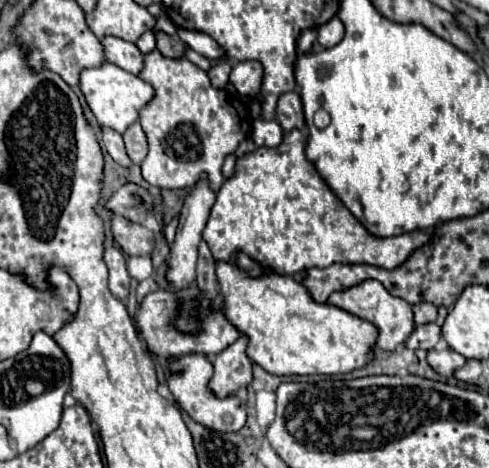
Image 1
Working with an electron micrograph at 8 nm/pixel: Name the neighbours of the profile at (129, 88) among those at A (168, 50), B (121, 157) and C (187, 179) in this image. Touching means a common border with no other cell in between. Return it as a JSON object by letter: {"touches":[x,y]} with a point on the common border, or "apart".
{"A":"apart","B":{"touches":[112,129]},"C":{"touches":[151,99]}}

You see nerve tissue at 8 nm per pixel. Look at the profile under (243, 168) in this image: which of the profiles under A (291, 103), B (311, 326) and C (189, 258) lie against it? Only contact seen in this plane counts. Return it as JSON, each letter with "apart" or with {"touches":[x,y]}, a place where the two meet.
{"A":{"touches":[293,129]},"B":{"touches":[255,262]},"C":{"touches":[208,216]}}

